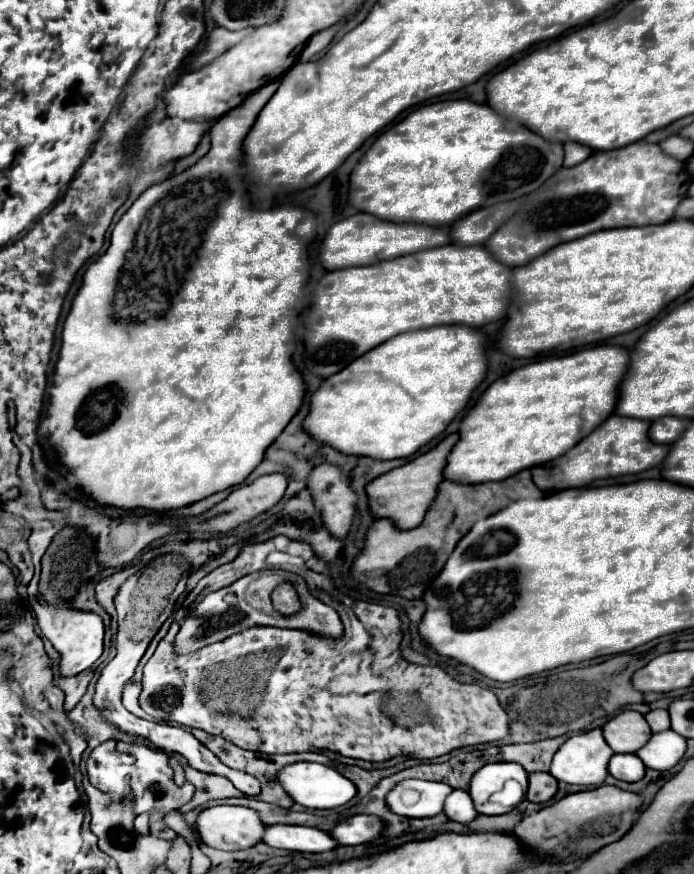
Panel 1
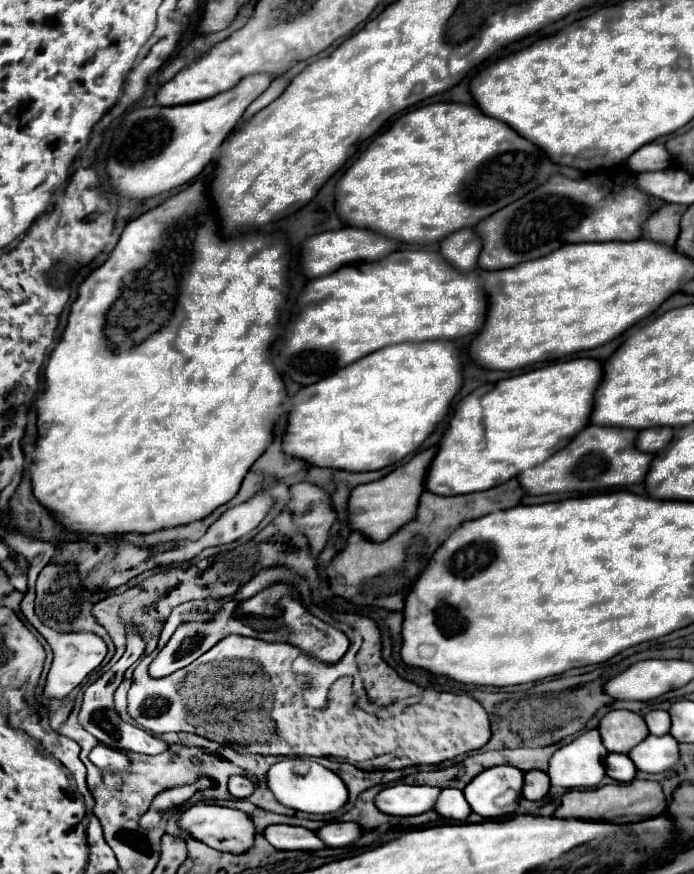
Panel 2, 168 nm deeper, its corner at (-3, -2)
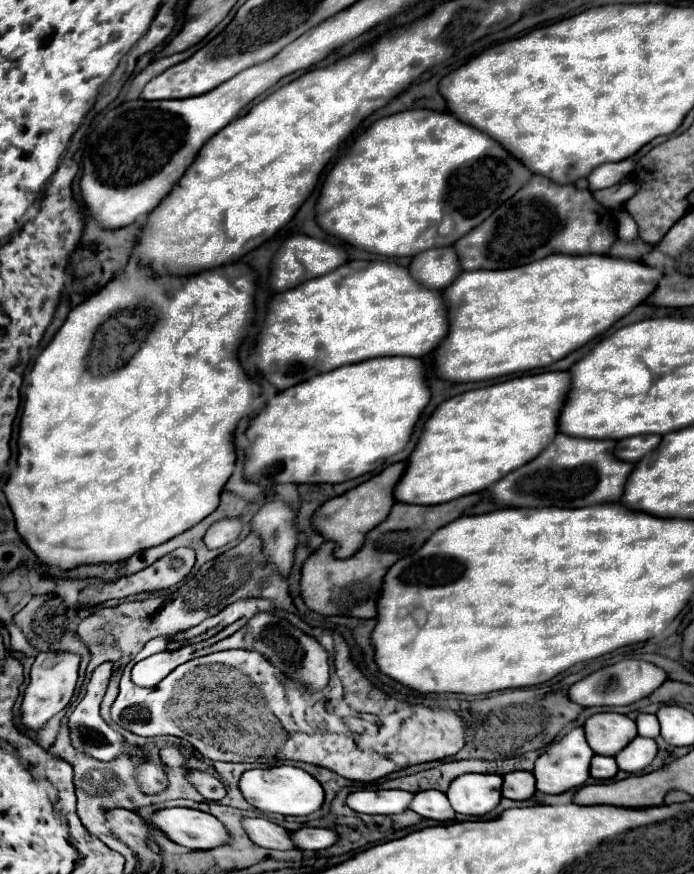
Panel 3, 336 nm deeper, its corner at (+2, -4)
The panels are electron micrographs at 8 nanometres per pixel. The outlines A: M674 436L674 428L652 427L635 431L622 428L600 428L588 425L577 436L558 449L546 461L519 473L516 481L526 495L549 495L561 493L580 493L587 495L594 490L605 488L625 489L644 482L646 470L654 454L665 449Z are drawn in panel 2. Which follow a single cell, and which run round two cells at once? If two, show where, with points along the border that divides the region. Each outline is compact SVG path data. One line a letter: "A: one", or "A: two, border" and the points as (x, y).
A: two, border (637, 432), (634, 445), (643, 452), (653, 454)

